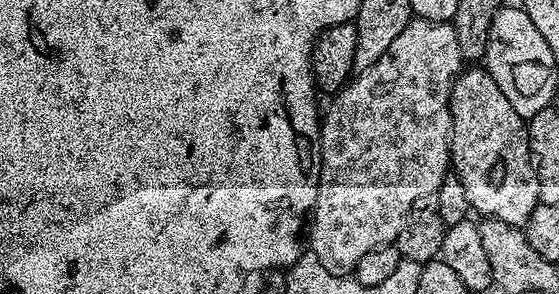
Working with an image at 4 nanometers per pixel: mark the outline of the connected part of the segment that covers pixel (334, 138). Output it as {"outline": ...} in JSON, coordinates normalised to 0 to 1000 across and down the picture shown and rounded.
{"outline":[[[739,61],[710,116],[710,133],[696,143],[696,170],[667,211],[651,245],[640,248],[633,265],[621,276],[605,313],[597,316],[594,347],[581,367],[581,391],[574,408],[571,442],[571,520],[574,524],[574,592],[571,595],[571,643],[567,646],[567,687],[560,711],[560,731],[553,748],[553,850],[589,918],[589,932],[626,942],[633,929],[639,891],[660,864],[660,850],[687,844],[691,830],[705,830],[717,796],[717,769],[746,673],[760,673],[760,660],[784,653],[789,619],[803,592],[807,554],[807,296],[814,286],[814,265],[830,228],[832,207],[825,184],[825,156],[818,143],[818,102],[807,75],[775,75]]]}

